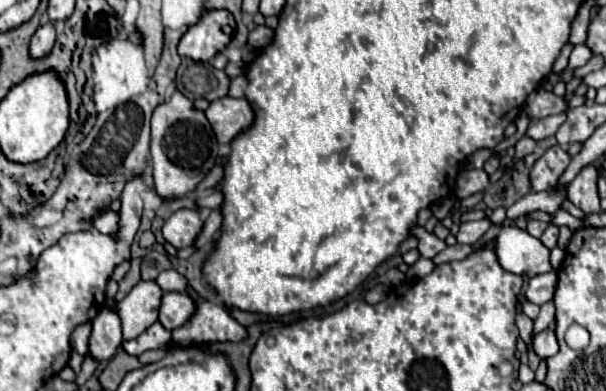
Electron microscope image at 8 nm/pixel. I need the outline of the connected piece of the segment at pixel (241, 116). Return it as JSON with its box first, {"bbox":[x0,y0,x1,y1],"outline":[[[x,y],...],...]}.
{"bbox":[204,97,254,143],"outline":[[[222,97],[220,101],[212,101],[204,111],[206,119],[212,125],[218,143],[230,143],[240,131],[252,125],[254,113],[246,99]]]}

